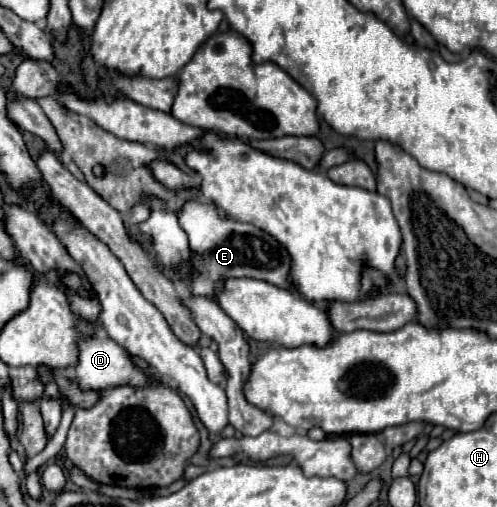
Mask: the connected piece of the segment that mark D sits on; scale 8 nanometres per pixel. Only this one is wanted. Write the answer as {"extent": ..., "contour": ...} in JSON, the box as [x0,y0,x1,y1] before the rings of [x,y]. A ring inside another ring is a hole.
{"extent":[75,331,149,391],"contour":[[[97,331],[95,335],[83,337],[77,341],[79,347],[79,359],[75,369],[75,383],[81,391],[101,391],[107,387],[115,387],[115,385],[145,385],[149,383],[147,375],[143,371],[139,371],[131,361],[129,361],[129,353],[119,347],[113,339],[107,337],[105,331]]]}

